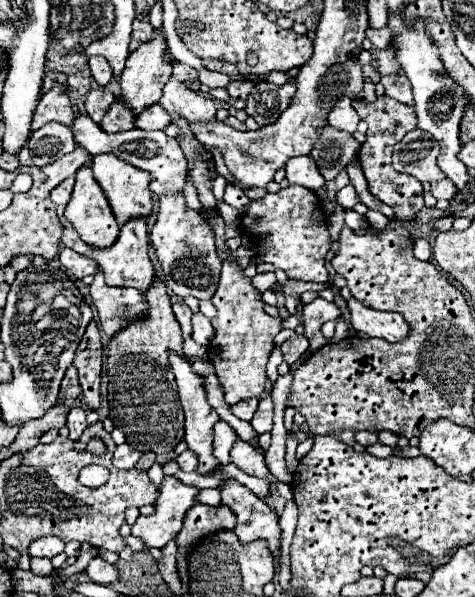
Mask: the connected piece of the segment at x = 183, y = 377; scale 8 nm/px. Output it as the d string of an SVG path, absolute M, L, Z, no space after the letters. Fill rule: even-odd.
M169 352L169 364L171 364L171 370L175 374L175 380L177 380L177 392L179 392L179 400L181 400L181 406L183 406L183 412L185 412L185 442L189 446L189 450L193 450L197 456L199 456L199 466L197 466L197 472L211 472L219 466L219 462L215 460L215 456L211 454L211 444L213 444L213 424L217 424L219 416L217 412L211 408L211 404L207 402L207 394L205 394L205 388L203 388L203 378L201 374L197 374L193 370L193 364L187 356L181 356L181 354L175 354L175 352Z

